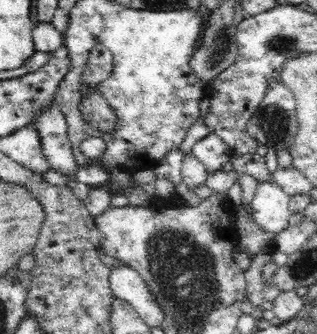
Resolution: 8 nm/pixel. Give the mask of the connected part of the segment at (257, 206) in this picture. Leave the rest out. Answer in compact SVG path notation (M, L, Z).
M272 180L258 183L251 207L255 222L268 233L280 233L288 227L292 212L290 196Z

